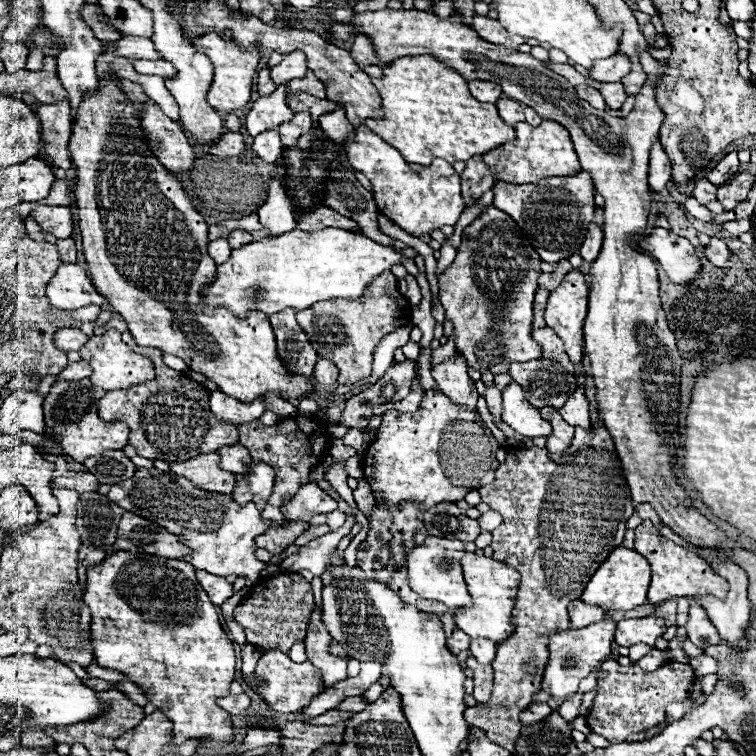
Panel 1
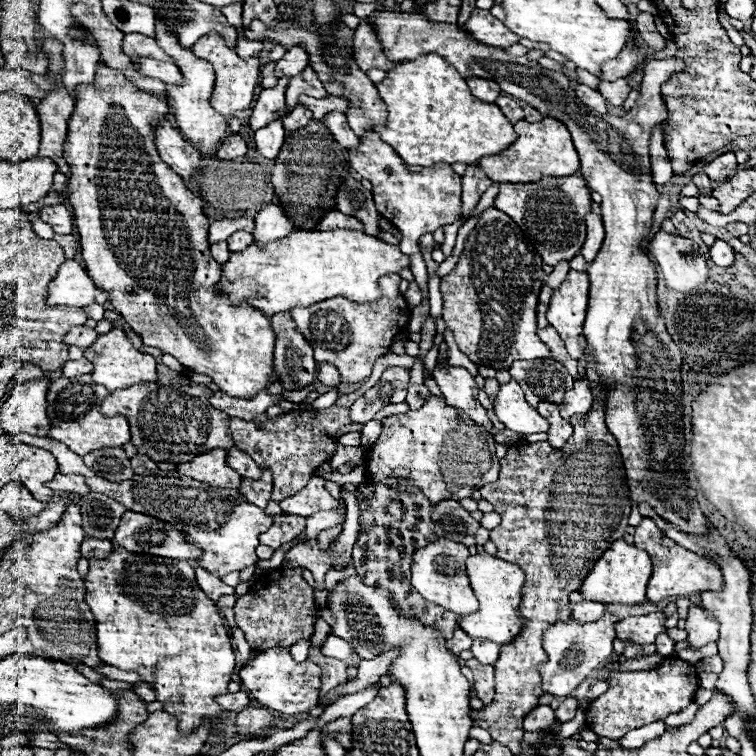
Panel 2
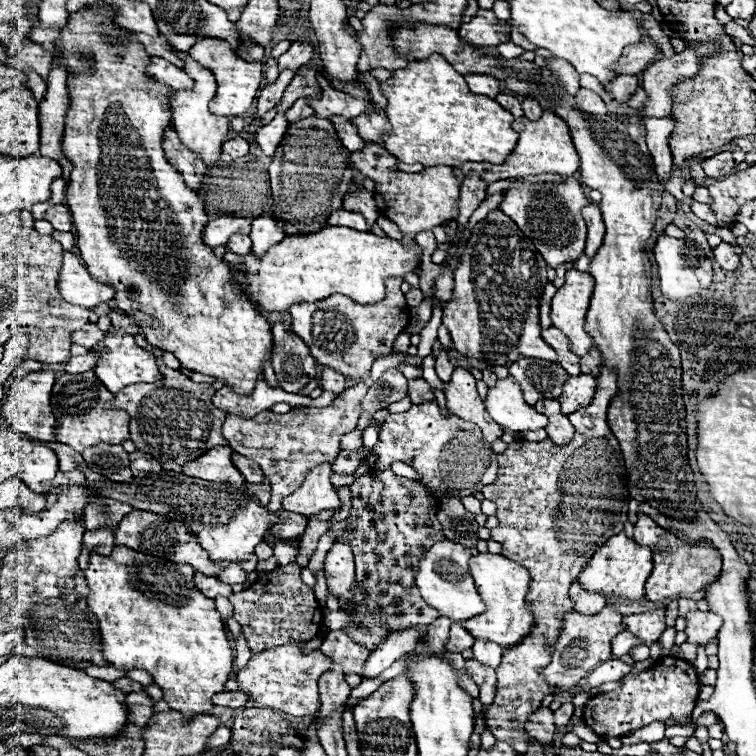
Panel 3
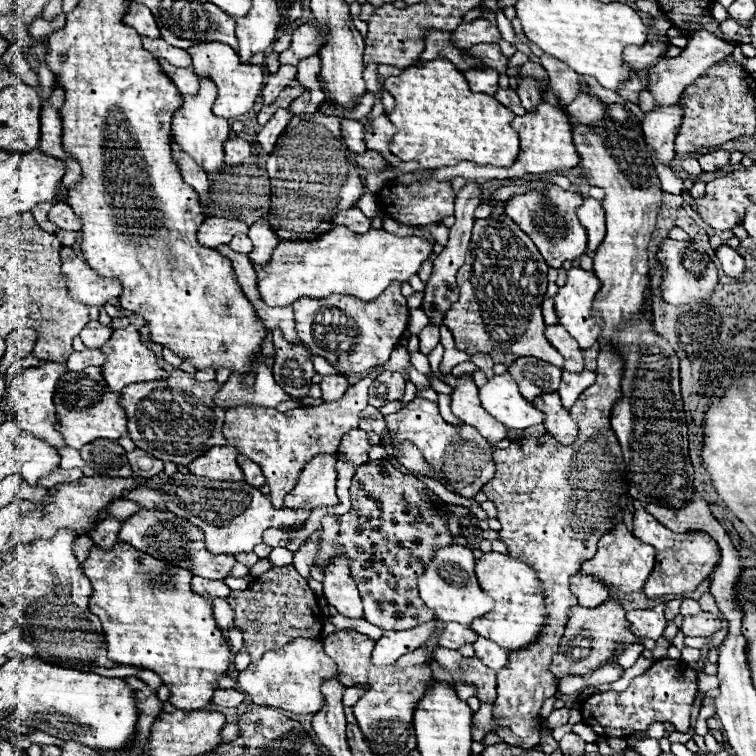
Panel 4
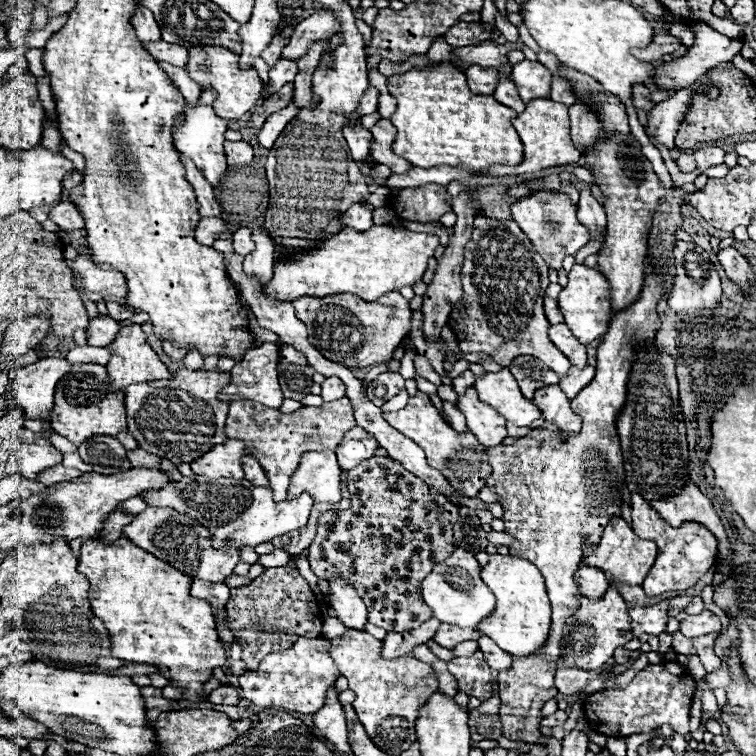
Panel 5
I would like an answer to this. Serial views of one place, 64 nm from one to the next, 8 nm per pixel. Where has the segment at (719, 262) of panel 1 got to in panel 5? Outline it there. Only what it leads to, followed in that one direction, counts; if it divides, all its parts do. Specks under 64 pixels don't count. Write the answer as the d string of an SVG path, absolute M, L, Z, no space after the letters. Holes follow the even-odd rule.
M734 248L720 250L718 252L718 262L722 264L726 276L734 284L738 284L742 288L746 288L750 284L750 280L752 280L752 268L750 268L748 260L738 250L734 250Z

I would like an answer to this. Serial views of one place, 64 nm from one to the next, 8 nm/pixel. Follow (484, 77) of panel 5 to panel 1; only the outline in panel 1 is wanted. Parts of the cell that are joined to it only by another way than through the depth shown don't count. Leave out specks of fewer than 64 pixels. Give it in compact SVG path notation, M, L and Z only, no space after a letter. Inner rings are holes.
M470 80L470 92L480 102L496 102L502 94L500 84L484 82L484 80Z

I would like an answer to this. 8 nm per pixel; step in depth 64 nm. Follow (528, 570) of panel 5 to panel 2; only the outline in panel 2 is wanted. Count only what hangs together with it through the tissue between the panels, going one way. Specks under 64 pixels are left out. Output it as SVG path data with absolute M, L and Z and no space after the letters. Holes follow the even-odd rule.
M488 554L468 556L466 572L468 572L472 590L476 592L476 598L480 602L480 608L472 616L460 618L458 626L464 632L468 632L468 636L472 638L486 638L496 644L508 644L510 640L518 636L522 628L518 604L520 604L520 592L524 586L524 572L516 564L500 560L496 556L488 556Z

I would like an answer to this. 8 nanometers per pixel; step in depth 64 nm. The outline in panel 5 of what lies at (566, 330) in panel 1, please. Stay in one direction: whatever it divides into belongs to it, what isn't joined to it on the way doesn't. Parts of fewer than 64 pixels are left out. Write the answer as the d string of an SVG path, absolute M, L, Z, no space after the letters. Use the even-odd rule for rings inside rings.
M574 264L568 272L568 284L562 288L558 296L558 304L564 316L564 324L572 328L572 334L582 342L590 344L592 340L598 340L608 330L608 318L610 318L610 306L608 306L608 282L604 276L600 276L598 270L586 268L584 264Z

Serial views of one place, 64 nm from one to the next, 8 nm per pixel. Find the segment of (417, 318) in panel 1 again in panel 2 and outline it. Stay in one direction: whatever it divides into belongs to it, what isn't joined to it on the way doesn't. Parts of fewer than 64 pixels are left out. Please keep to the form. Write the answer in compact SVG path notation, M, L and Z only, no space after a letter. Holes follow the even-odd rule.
M366 132L360 136L360 144L356 148L350 148L350 166L364 178L372 182L372 194L378 212L388 218L402 234L400 250L408 256L412 256L412 274L416 278L416 284L420 286L423 299L428 297L428 272L424 266L424 260L420 256L420 250L416 248L416 240L422 234L434 232L436 228L442 228L446 224L454 224L462 216L462 200L460 200L460 176L448 166L448 164L434 164L428 168L422 168L422 172L408 172L406 164L376 136L376 132ZM429 316L428 319L424 322L421 330L422 339L421 342L419 343L421 353L419 357L424 357L426 353L430 350L430 348L433 346L435 334L436 334L436 324L431 318L431 316Z

